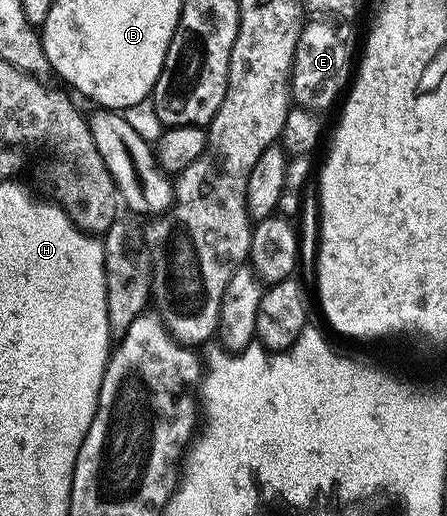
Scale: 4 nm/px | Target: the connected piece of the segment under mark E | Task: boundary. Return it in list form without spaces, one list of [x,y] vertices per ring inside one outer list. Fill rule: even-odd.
[[[305,22],[302,33],[298,37],[298,49],[292,62],[291,98],[299,106],[317,113],[324,113],[324,110],[336,98],[338,98],[337,100],[341,98],[342,92],[349,82],[348,54],[351,51],[351,45],[344,40],[343,33],[334,24]]]

